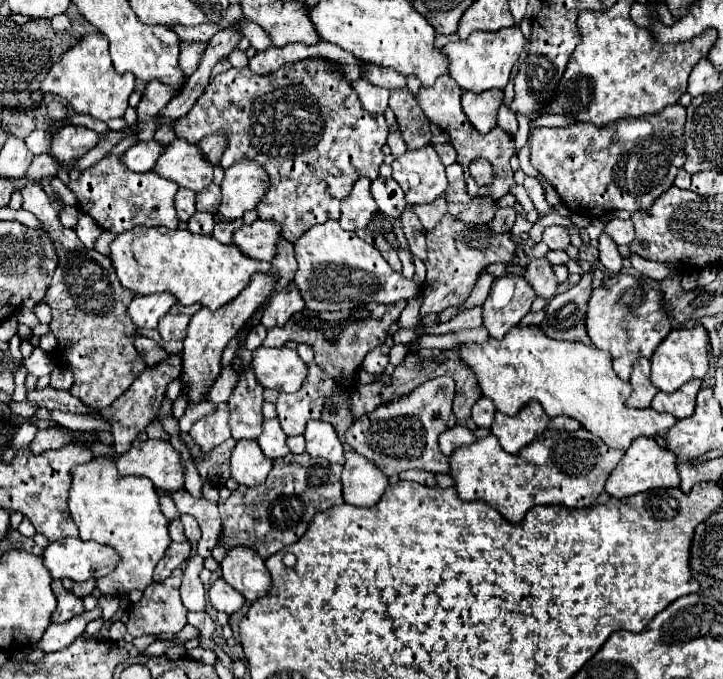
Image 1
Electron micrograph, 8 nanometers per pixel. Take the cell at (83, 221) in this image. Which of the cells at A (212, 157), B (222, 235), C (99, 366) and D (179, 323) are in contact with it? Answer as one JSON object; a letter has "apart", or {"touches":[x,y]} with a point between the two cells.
{"A":"apart","B":"apart","C":{"touches":[80,240]},"D":"apart"}

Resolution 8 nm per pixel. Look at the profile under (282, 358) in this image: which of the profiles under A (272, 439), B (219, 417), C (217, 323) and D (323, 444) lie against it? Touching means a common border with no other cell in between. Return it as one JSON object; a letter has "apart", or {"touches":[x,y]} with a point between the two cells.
{"A":"apart","B":"apart","C":"apart","D":"apart"}

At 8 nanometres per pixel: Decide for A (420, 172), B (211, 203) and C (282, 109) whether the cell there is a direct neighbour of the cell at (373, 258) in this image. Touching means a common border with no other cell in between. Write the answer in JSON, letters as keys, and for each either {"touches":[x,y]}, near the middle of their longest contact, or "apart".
{"A":"apart","B":"apart","C":{"touches":[314,226]}}

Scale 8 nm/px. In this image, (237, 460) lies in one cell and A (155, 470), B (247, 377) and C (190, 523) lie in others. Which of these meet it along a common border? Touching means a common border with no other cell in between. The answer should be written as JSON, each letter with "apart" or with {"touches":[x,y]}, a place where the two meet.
{"A":"apart","B":{"touches":[247,439]},"C":"apart"}

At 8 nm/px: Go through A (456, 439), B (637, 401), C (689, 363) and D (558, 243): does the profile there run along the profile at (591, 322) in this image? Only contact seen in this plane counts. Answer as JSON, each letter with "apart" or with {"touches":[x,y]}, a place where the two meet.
{"A":"apart","B":{"touches":[634,362]},"C":{"touches":[660,343]},"D":"apart"}

